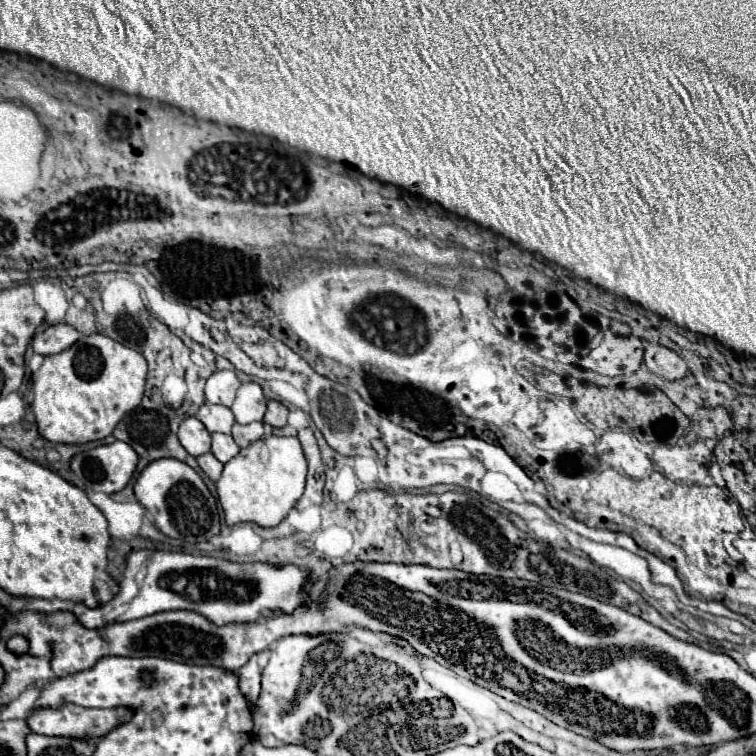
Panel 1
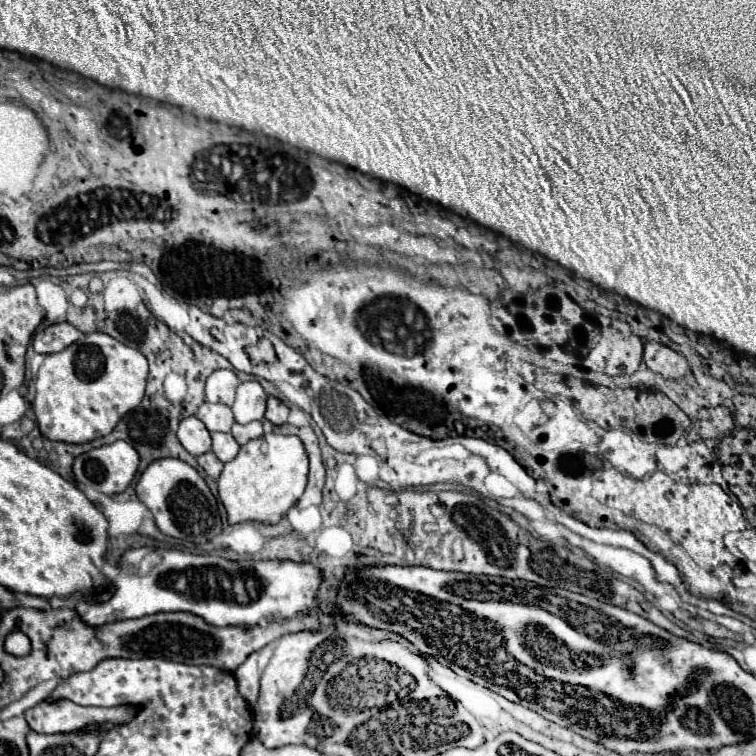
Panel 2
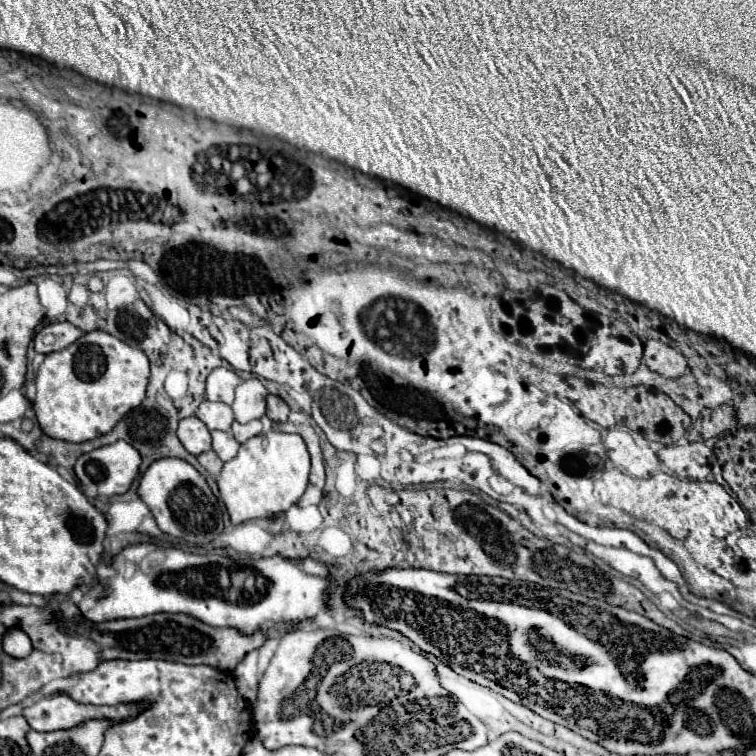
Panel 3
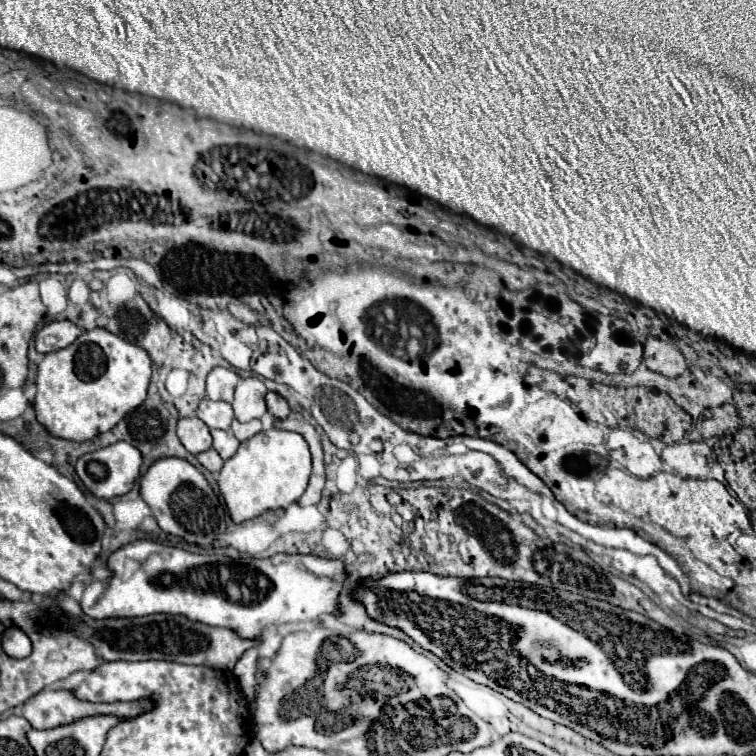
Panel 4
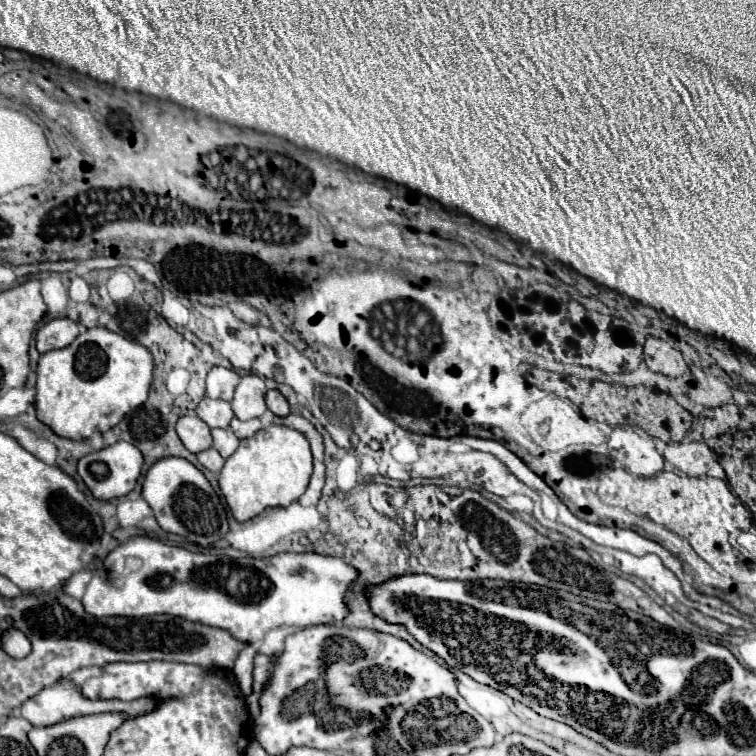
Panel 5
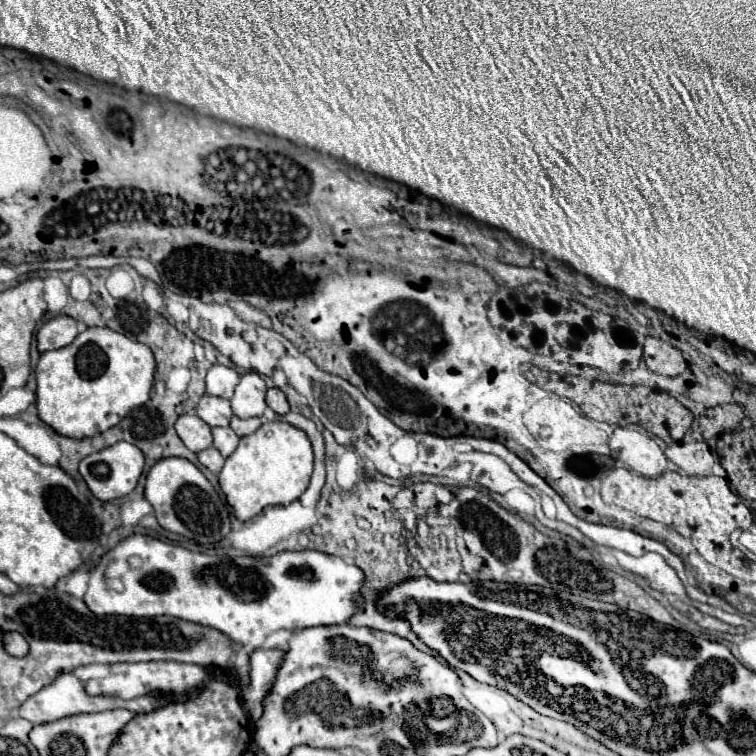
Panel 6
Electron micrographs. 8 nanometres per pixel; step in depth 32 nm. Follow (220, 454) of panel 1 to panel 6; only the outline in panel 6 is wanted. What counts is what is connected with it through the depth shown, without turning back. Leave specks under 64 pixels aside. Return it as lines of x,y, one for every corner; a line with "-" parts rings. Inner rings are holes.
212,428
212,436
214,436
214,448
224,458
228,458
236,450
236,446
240,442
240,438
234,434
232,428

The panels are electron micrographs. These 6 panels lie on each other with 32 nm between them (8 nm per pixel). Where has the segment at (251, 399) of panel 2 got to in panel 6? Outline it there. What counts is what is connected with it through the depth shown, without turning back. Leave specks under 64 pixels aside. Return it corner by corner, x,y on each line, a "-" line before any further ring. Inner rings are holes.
246,372
238,386
236,392
232,396
232,412
236,416
240,416
242,420
246,418
254,418
254,416
262,416
266,410
266,384
264,380
256,374
256,372

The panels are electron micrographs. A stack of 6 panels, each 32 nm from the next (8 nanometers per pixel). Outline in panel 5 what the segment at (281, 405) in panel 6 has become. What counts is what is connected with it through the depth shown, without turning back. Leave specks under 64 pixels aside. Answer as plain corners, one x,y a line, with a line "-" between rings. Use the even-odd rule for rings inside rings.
268,390
268,394
266,394
266,406
268,406
268,410
272,410
280,418
284,418
284,416
290,414
288,402
286,402
286,398
278,390

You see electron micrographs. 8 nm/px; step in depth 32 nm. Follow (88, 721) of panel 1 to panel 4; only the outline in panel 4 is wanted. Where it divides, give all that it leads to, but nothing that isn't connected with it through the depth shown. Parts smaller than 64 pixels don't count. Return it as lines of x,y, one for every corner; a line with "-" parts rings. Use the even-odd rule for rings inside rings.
44,690
40,694
36,694
34,698
30,698
24,708
22,708
22,716
32,724
32,728
36,730
48,730
48,728
58,728
64,724
74,724
76,720
88,718
88,716
102,716
102,714
110,714
110,716
120,716
120,720
128,720
128,718
136,718
142,712
148,712
152,708
150,700
136,700
136,702
114,702
114,704
92,704
92,702
82,702
78,700
70,690

